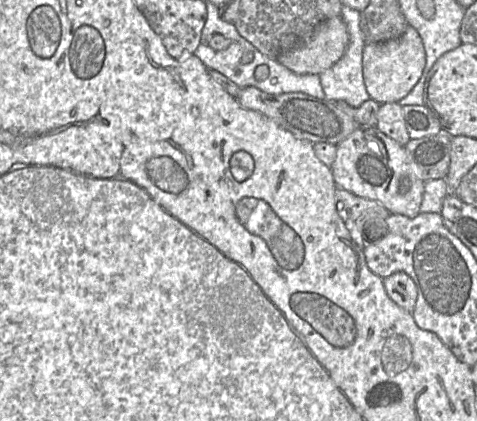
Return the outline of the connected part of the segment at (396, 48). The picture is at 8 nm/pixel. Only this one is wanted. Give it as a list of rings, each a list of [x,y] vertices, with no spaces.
[[[408,25],[398,38],[382,43],[366,43],[362,55],[362,71],[370,99],[396,103],[404,98],[419,81],[426,63],[426,54],[419,33]]]

